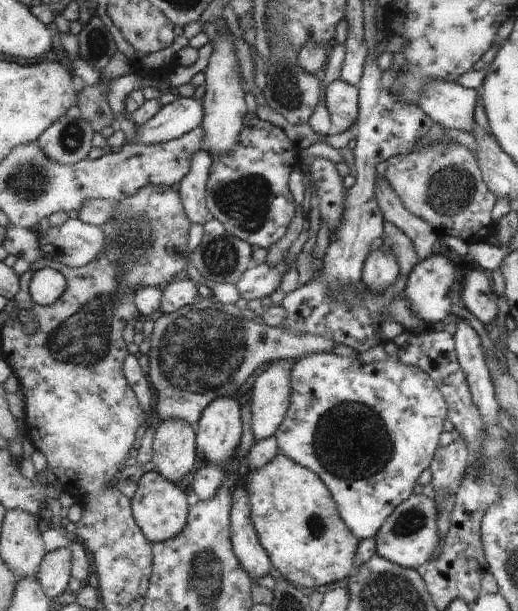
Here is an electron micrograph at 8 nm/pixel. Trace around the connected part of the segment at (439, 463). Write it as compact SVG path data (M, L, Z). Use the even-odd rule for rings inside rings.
M455 438L448 446L439 446L436 451L433 452L429 469L432 474L432 490L434 490L432 501L436 505L436 509L438 508L438 504L444 501L446 495L451 492L455 494L458 484L461 483L461 480L465 477L469 469L469 465L469 454L463 447L460 439Z

